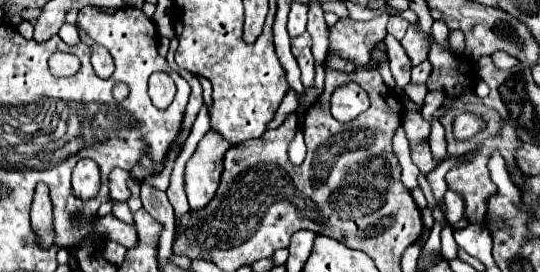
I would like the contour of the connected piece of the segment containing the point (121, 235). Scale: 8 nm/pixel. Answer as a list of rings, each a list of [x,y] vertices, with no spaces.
[[[109,213],[109,215],[105,215],[105,217],[97,217],[95,227],[93,227],[93,233],[91,233],[89,237],[95,237],[95,235],[99,235],[99,233],[105,233],[107,239],[121,243],[121,245],[125,245],[127,249],[137,243],[137,231],[135,231],[135,227],[119,221],[113,213]]]

